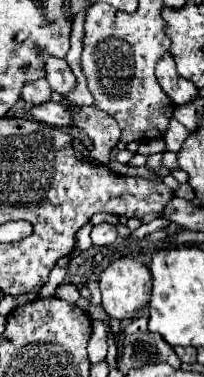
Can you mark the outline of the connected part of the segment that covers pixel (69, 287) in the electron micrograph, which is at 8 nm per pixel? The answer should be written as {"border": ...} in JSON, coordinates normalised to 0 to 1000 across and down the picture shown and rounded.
{"border":[[[319,751],[319,756],[299,756],[299,761],[279,767],[279,782],[270,782],[270,788],[309,793],[309,798],[328,798],[328,804],[368,804],[368,798],[387,793],[387,767],[377,767],[377,756],[358,756],[358,751]]]}

